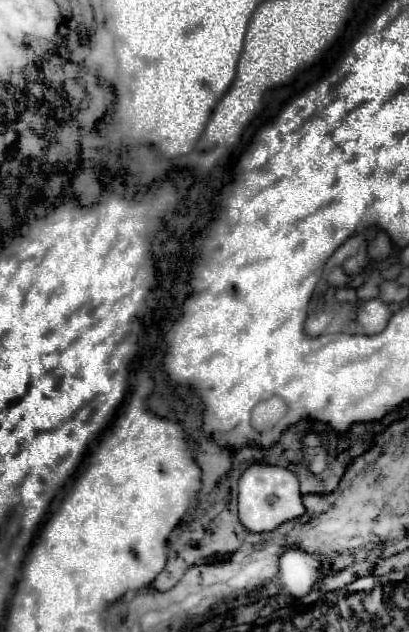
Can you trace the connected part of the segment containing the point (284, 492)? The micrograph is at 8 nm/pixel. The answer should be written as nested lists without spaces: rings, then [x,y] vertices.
[[[270,464],[250,466],[240,476],[238,482],[238,512],[240,512],[240,522],[250,532],[270,532],[280,524],[302,516],[304,504],[302,504],[302,494],[298,490],[296,474],[286,468],[270,466]]]

